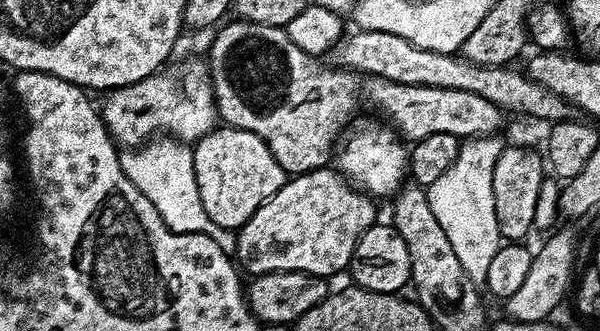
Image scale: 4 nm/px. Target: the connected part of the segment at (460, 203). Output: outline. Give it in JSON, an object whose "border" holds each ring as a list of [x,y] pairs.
{"border":[[[490,135],[462,140],[459,155],[455,155],[455,163],[447,167],[445,175],[427,186],[435,219],[443,227],[466,277],[478,287],[484,286],[487,267],[491,259],[495,259],[495,251],[499,251],[503,244],[499,223],[495,219],[495,195],[491,191],[491,175],[503,148],[499,138]]]}

